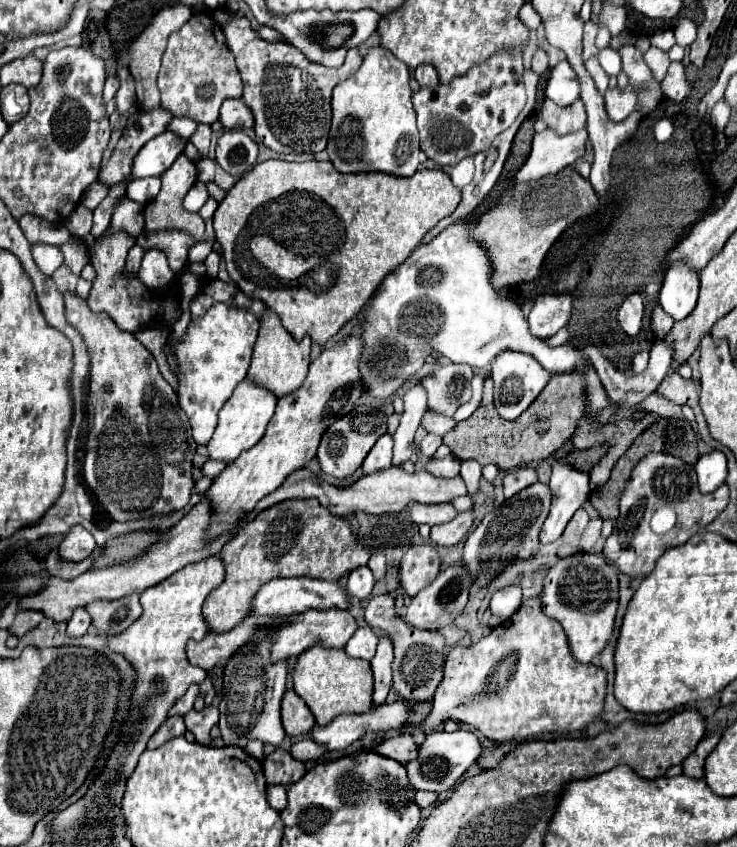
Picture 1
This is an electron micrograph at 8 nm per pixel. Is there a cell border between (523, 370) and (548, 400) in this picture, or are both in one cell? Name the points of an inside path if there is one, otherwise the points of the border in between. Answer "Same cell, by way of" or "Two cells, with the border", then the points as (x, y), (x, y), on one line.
Two cells, with the border (514, 421), (521, 417), (533, 402), (537, 401), (537, 397), (542, 393), (542, 390), (545, 390), (546, 384), (553, 378), (553, 375)

